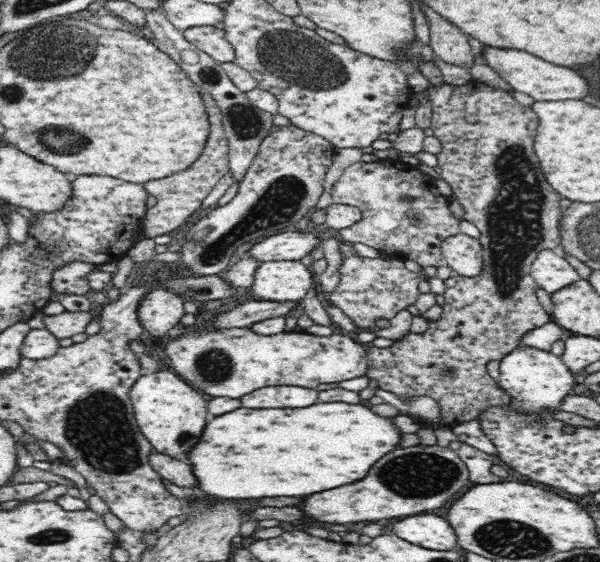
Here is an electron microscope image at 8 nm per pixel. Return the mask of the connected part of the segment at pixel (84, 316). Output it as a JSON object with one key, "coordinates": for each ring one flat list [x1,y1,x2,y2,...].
{"coordinates":[[64,310,58,315,44,316,43,320,45,328,58,339,62,339,84,333,86,327,92,321,92,313,90,313,90,310]]}

